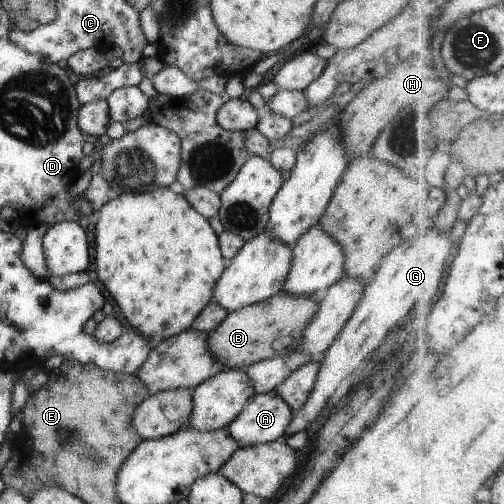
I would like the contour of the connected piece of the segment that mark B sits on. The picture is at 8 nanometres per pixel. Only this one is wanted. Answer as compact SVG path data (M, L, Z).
M284 290L238 310L228 316L208 335L208 350L224 362L225 368L245 369L260 360L296 351L306 326L316 316L320 295L292 296Z

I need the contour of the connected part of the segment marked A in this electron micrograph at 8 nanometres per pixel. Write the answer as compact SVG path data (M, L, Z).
M275 390L255 394L228 425L228 432L240 447L272 442L285 435L294 413Z

